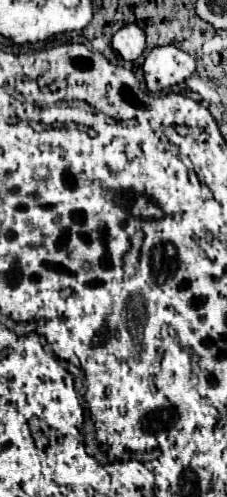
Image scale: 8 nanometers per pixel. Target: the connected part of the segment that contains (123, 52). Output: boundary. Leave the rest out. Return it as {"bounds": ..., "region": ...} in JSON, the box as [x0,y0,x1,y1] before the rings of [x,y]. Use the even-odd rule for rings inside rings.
{"bounds":[112,24,146,62],"region":[[[128,24],[120,28],[112,38],[112,48],[128,62],[134,62],[146,46],[146,34],[138,24]]]}

